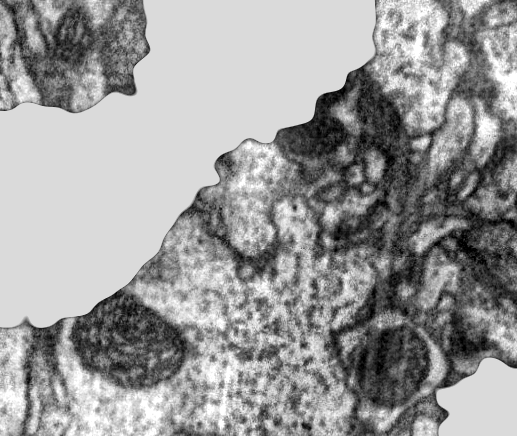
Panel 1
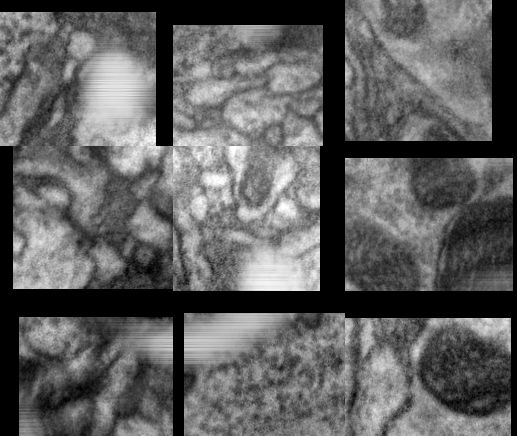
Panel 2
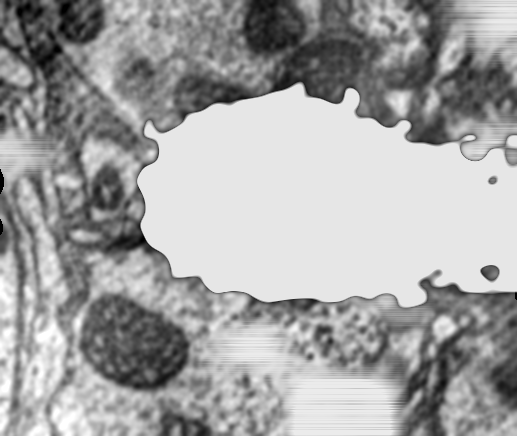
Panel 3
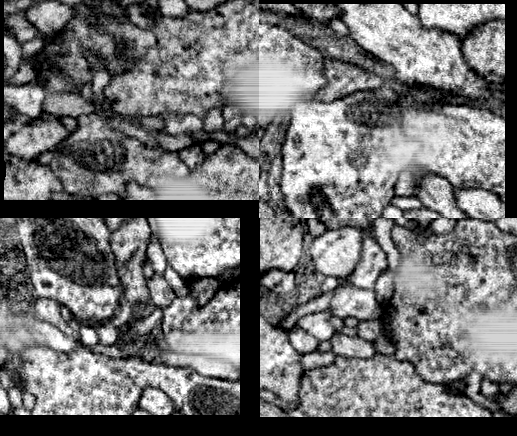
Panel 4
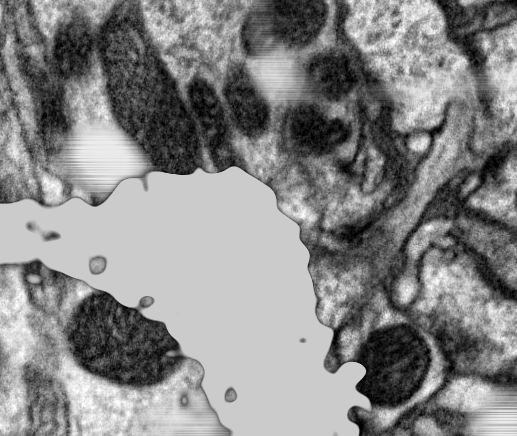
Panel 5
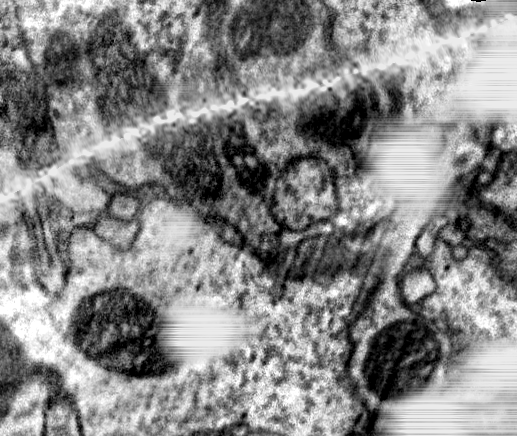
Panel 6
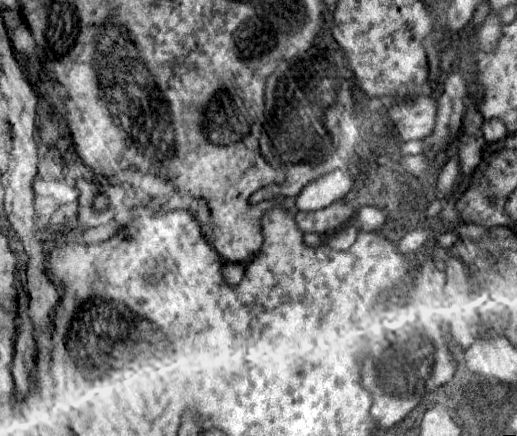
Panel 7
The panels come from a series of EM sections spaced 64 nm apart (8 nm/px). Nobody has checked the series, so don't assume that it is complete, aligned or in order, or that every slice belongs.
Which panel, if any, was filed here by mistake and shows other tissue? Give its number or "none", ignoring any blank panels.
4

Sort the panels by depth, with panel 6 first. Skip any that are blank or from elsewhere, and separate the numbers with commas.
6, 5, 1, 7, 3, 2

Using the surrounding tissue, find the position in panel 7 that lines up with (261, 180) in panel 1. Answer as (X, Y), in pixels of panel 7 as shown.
(249, 184)

